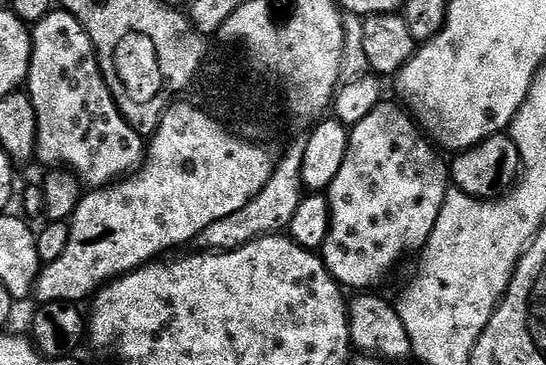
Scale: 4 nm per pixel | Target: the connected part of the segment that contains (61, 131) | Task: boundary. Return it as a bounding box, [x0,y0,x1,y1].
[26,21,146,189]

